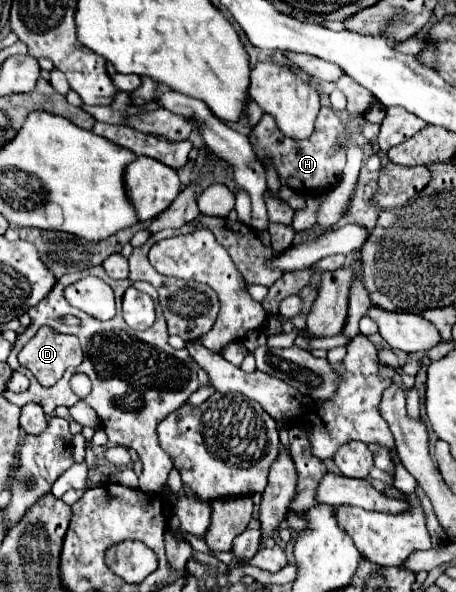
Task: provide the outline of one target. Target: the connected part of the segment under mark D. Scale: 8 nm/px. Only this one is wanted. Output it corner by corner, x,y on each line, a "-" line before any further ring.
42,326
20,350
18,360
42,386
48,388
64,376
68,366
82,364
80,340
72,334
60,334
50,326

